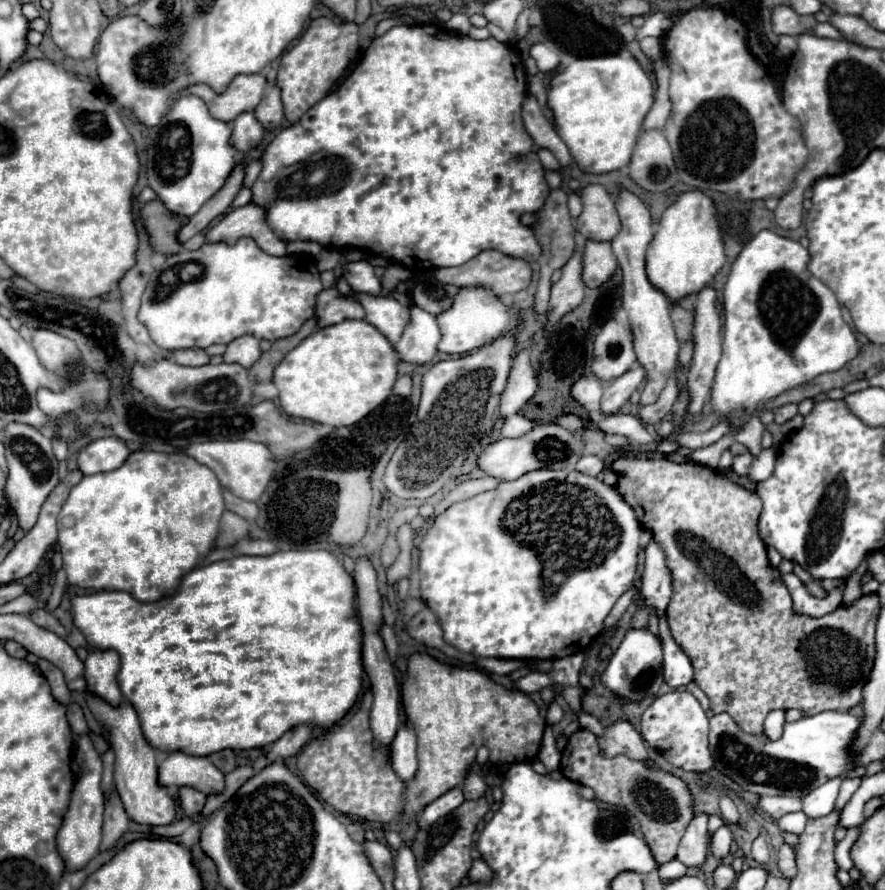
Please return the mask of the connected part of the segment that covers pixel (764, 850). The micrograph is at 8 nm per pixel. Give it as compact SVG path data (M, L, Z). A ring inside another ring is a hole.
M758 837L758 839L754 841L754 847L752 847L752 857L754 857L758 863L766 863L766 861L768 861L768 847L766 847L764 837Z

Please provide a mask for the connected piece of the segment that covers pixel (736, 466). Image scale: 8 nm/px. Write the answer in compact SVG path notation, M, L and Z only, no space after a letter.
M746 451L742 455L736 455L734 457L734 463L732 463L732 471L738 473L738 475L746 475L748 473L748 467L750 467L750 461L752 461L750 451Z

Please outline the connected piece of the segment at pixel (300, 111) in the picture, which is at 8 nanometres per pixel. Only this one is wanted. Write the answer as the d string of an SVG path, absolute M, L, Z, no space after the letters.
M328 17L314 19L302 33L298 43L282 55L278 69L278 85L282 89L284 115L290 123L296 123L312 105L322 101L338 77L344 73L348 63L358 53L358 25L356 23L334 23Z

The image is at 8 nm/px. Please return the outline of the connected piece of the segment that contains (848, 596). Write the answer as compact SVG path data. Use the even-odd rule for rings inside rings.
M864 559L848 577L846 589L844 589L844 599L842 599L844 605L854 603L854 599L858 599L858 595L862 595L862 579L866 573L868 573L868 559Z

